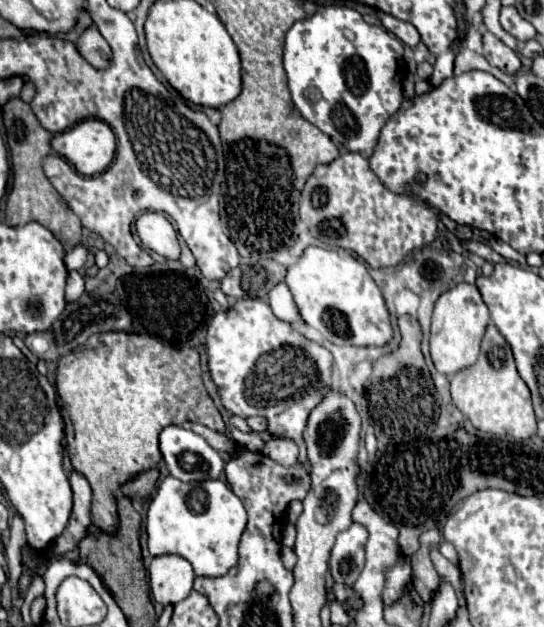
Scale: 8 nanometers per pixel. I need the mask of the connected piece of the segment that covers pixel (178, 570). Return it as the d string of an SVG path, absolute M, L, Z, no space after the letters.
M178 554L154 556L150 564L150 590L152 596L162 604L182 602L194 582L192 564Z

